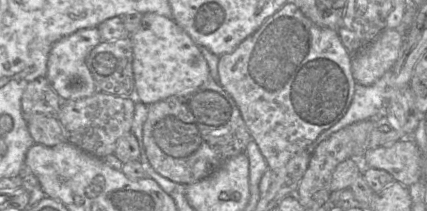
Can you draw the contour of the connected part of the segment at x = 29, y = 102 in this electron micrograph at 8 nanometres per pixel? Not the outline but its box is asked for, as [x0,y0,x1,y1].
[21,76,61,118]

